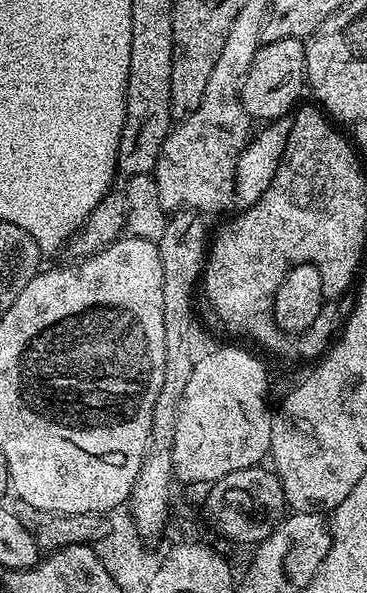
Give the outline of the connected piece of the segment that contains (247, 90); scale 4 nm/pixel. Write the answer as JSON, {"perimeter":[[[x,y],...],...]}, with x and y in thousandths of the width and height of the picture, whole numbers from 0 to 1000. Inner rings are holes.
{"perimeter":[[[796,61],[714,73],[684,105],[684,118],[673,118],[673,132],[657,142],[662,185],[692,204],[711,202],[708,206],[785,197],[801,187],[812,170],[820,169],[815,167],[820,148],[826,155],[834,142],[831,78],[812,62]]]}

